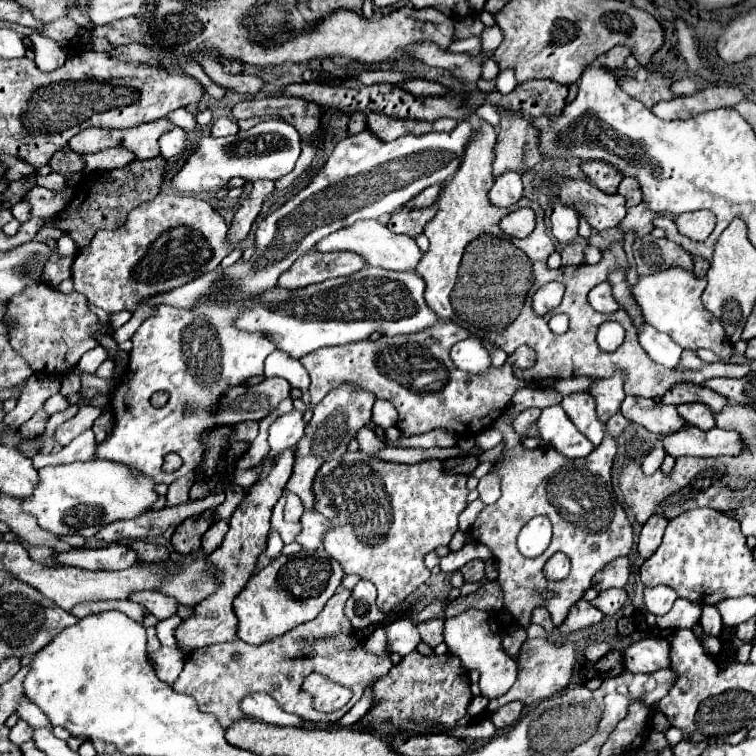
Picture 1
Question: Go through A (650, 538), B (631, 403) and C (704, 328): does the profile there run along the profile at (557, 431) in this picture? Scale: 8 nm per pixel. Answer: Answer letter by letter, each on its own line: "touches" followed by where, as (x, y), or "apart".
A: apart
B: apart
C: apart

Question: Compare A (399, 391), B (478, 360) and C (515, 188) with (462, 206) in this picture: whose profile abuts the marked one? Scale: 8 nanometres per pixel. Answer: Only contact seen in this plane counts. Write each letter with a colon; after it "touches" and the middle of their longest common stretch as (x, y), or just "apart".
A: touches (529, 367)
B: touches (477, 335)
C: touches (497, 205)

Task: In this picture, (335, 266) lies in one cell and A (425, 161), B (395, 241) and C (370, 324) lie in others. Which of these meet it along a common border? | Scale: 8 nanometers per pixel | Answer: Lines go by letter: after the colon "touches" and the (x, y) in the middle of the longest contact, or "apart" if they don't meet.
A: touches (292, 264)
B: touches (344, 251)
C: touches (320, 282)

